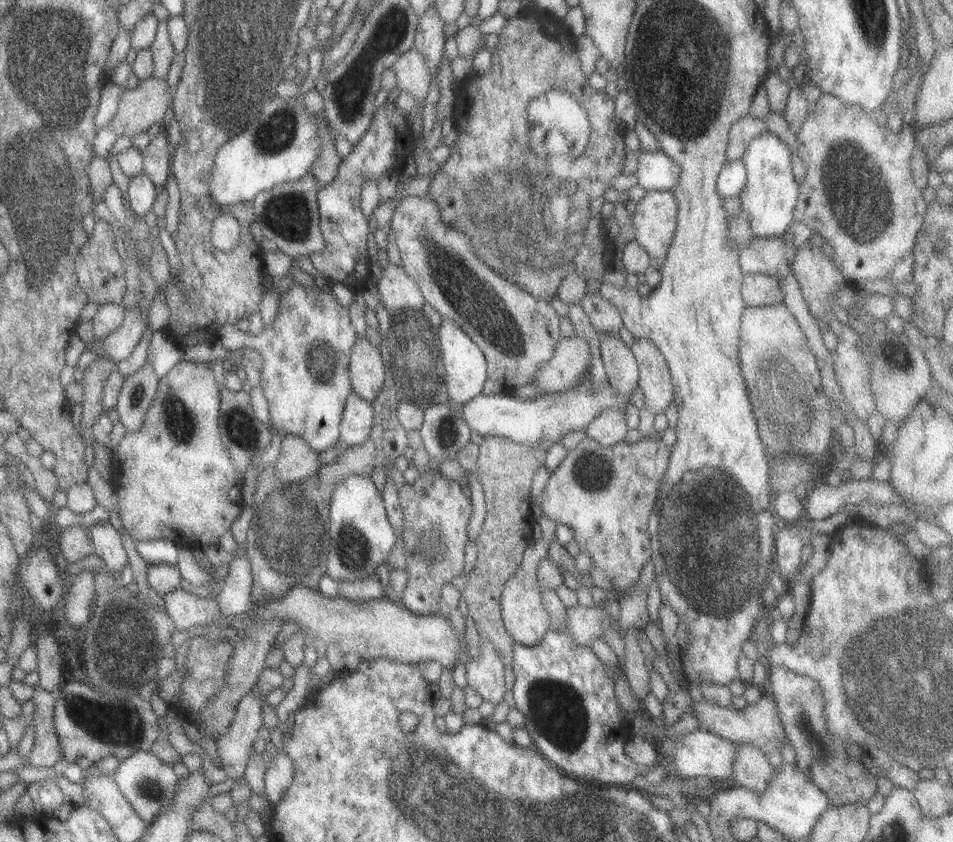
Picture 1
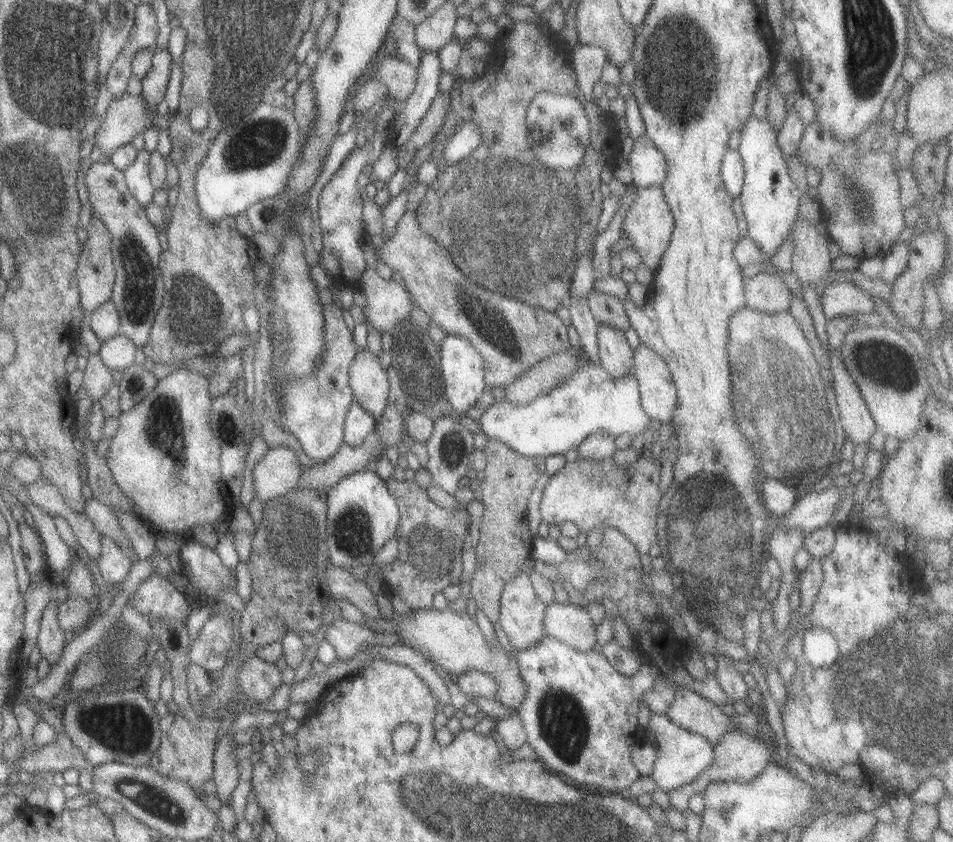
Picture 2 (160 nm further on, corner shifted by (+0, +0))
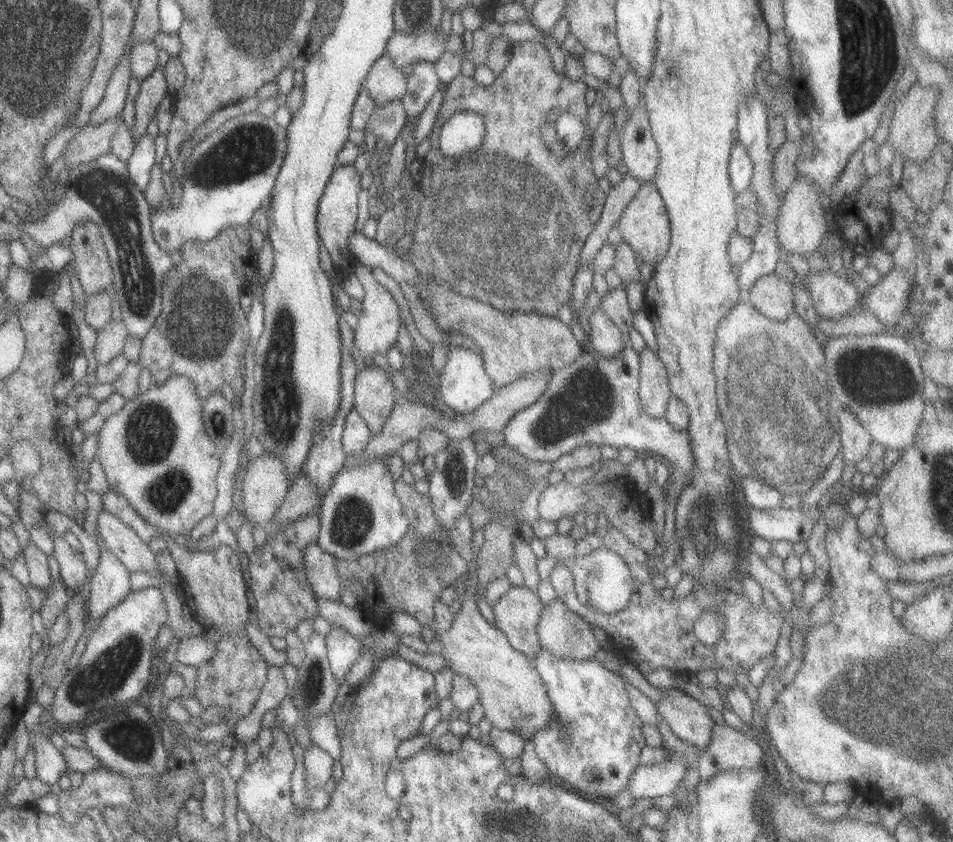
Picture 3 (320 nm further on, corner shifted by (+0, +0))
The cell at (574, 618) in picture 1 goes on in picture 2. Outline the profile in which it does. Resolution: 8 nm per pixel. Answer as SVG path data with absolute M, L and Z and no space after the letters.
M557 600L546 605L542 618L544 636L579 652L587 652L596 642L595 625L585 607Z

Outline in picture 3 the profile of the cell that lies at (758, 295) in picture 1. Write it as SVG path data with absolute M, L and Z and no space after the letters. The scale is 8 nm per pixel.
M775 274L760 276L751 285L744 300L769 320L785 320L792 307L792 284Z

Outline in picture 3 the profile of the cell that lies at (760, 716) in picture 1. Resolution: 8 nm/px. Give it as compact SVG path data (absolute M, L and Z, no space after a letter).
M670 688L661 689L659 701L654 705L657 722L662 720L675 738L694 746L699 751L707 746L711 727L716 722L710 719L710 716L707 715L706 707L701 706L701 703L697 702L697 698L693 700L693 698L689 698L689 695L681 694L681 690L677 692L677 690L671 690Z

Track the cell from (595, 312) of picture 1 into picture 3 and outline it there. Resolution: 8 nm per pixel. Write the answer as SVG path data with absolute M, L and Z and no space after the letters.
M621 286L616 289L610 289L605 296L599 300L599 307L605 313L605 316L614 322L619 332L628 339L628 333L632 328L632 313L627 305L627 296L625 288Z

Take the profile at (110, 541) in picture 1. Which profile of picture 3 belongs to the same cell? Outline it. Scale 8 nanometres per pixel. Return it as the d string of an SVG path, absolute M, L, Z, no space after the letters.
M98 545L99 558L88 578L86 597L87 618L102 616L121 602L130 591L127 569L103 545Z

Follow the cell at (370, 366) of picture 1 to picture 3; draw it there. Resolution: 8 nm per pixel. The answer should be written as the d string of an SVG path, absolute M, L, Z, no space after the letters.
M365 367L363 372L357 372L355 374L352 394L352 410L357 412L361 421L365 423L365 427L369 429L369 433L371 433L371 435L377 435L377 433L381 431L385 419L387 419L387 416L391 413L391 407L393 407L395 390L390 377L387 377L385 372L380 368Z

